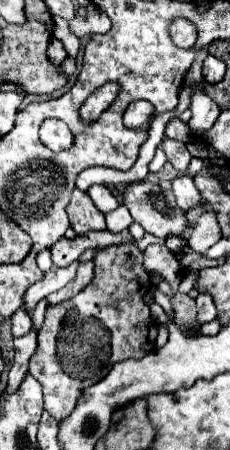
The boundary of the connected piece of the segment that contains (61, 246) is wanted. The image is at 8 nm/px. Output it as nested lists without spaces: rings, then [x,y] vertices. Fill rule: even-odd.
[[[101,230],[101,232],[85,232],[81,236],[77,236],[75,240],[69,238],[61,238],[53,244],[51,254],[53,254],[53,264],[55,266],[69,266],[71,262],[75,262],[85,250],[89,248],[107,248],[107,246],[119,246],[125,242],[131,242],[133,236],[129,234],[129,230],[123,232],[109,232],[109,230]]]

